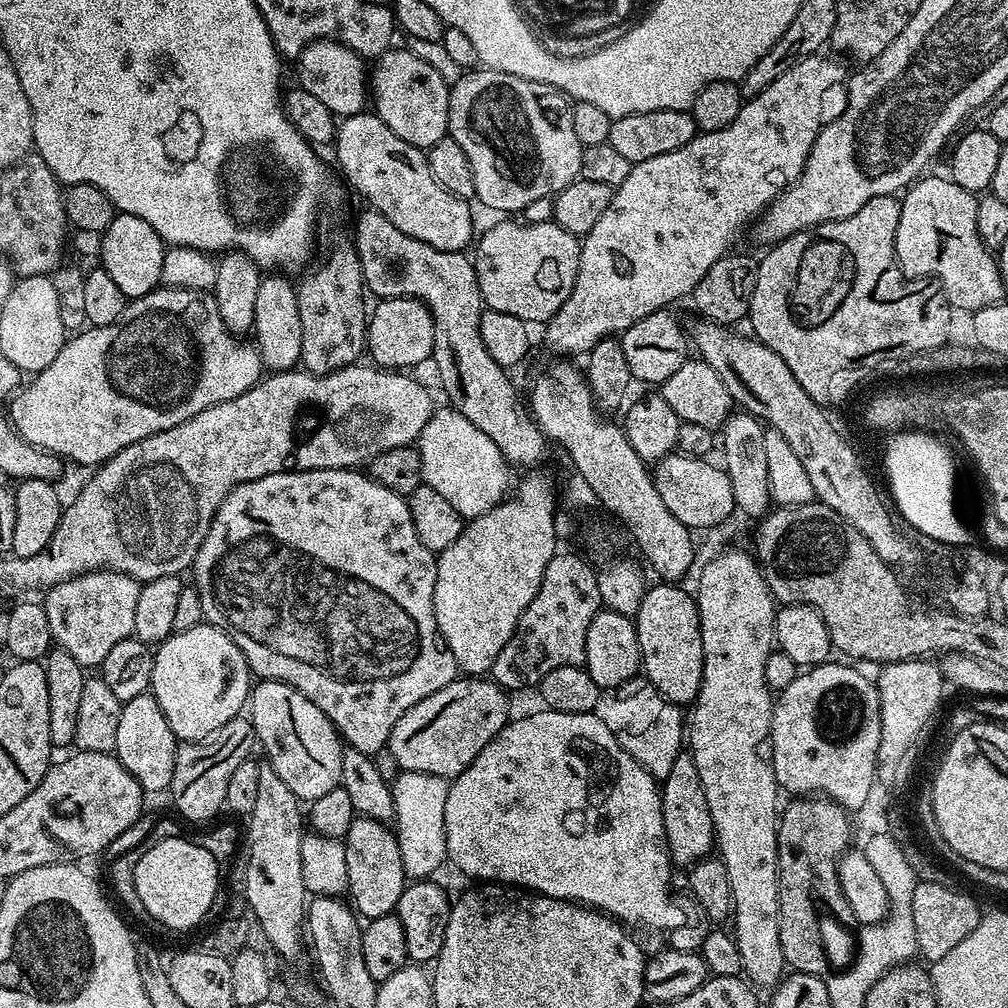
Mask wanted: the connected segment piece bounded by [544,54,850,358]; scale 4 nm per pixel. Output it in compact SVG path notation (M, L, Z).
M817 54L800 60L793 68L786 70L786 74L782 74L782 78L778 78L778 82L766 86L766 90L762 90L762 94L758 94L758 98L744 100L738 110L738 118L734 118L734 122L730 122L730 126L713 132L700 132L690 142L686 142L686 146L682 146L678 150L670 150L670 154L658 154L658 158L646 158L646 162L633 164L626 182L622 182L614 189L610 198L610 206L606 206L602 218L598 218L598 222L594 222L594 230L590 230L582 238L578 278L574 282L574 290L570 290L570 298L566 298L566 302L562 302L560 309L554 313L551 320L547 321L545 328L548 329L545 330L544 336L556 354L564 358L575 357L575 352L587 354L600 340L607 340L617 334L623 334L627 328L634 326L634 322L642 322L642 318L646 318L646 314L665 311L672 306L668 304L682 299L683 296L685 299L692 293L694 286L698 286L698 282L702 282L702 274L706 274L706 270L710 270L710 266L714 266L714 262L729 255L731 248L728 247L735 242L736 235L744 228L744 223L747 220L755 221L781 192L789 186L795 185L806 166L806 158L814 146L814 138L825 124L840 117L848 105L846 81L850 75L849 69L846 70L838 61L831 60L831 58L836 59L831 55L828 55L829 57L824 55Z

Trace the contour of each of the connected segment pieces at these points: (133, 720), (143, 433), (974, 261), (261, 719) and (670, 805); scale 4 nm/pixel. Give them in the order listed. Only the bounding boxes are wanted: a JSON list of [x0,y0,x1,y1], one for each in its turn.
[[114,691,178,793],[10,286,262,466],[896,176,1006,314],[250,680,345,802],[660,754,716,866]]

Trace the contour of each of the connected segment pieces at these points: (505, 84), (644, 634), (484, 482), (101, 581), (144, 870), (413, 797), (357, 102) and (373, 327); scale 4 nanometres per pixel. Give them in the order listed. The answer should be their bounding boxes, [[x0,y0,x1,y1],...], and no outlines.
[[448,67,585,214],[634,582,704,706],[416,406,510,520],[42,570,141,670],[134,835,221,928],[391,771,449,878],[298,40,370,118],[366,296,434,370]]

